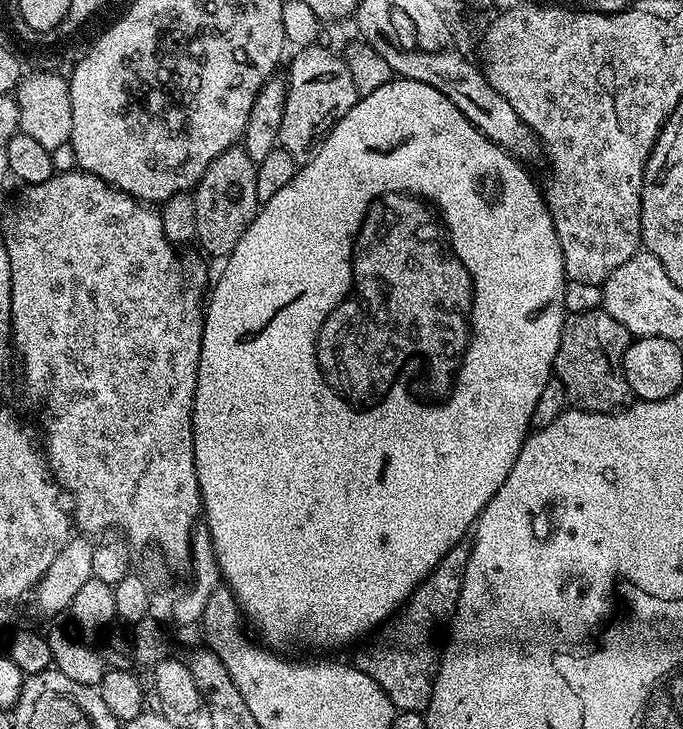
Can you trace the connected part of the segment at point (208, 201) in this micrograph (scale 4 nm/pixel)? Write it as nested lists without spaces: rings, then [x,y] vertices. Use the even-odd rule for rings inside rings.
[[[243,146],[228,148],[202,174],[194,189],[196,201],[194,210],[198,213],[196,240],[212,256],[226,258],[234,250],[238,238],[246,234],[250,222],[261,207],[258,202],[258,182],[256,181],[257,161],[246,154]]]

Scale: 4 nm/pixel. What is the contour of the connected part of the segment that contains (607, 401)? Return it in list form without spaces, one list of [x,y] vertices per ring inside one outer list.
[[[603,307],[586,314],[568,314],[558,342],[554,376],[562,382],[569,405],[581,412],[620,411],[629,403],[630,393],[624,377],[624,355],[630,343],[630,334],[622,322],[614,322]]]

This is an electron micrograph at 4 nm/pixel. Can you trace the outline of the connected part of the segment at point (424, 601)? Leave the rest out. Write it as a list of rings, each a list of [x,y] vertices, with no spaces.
[[[464,546],[450,549],[446,558],[442,558],[436,569],[414,590],[404,607],[383,625],[380,641],[354,660],[355,667],[370,674],[401,712],[423,713],[428,707],[440,669],[446,629],[452,623],[456,599],[460,597],[460,582],[468,565],[468,554],[469,549]]]

